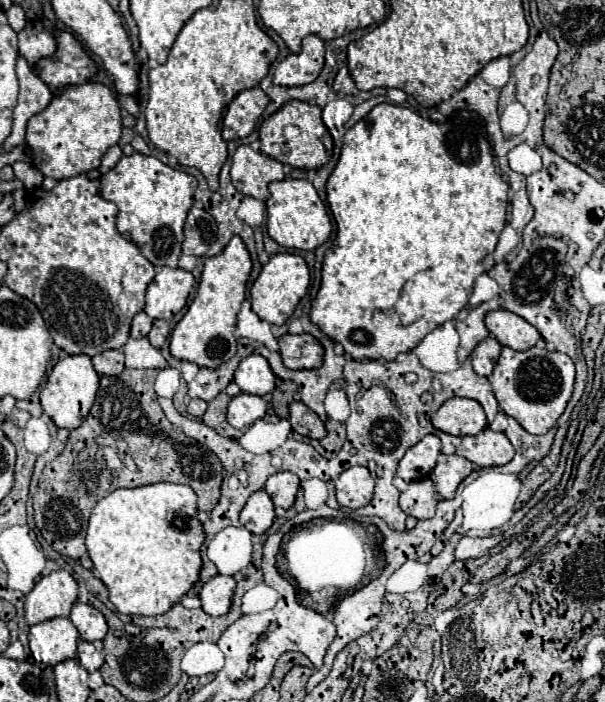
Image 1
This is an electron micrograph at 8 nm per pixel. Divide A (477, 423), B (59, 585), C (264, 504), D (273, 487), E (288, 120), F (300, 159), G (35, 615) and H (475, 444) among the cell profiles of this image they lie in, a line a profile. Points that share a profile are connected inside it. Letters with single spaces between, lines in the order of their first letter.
A
B G
C
D
E F
H

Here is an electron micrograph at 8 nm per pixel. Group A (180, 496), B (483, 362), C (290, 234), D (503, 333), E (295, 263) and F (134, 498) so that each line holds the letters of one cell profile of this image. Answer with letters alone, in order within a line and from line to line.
A F
B
C
D
E

